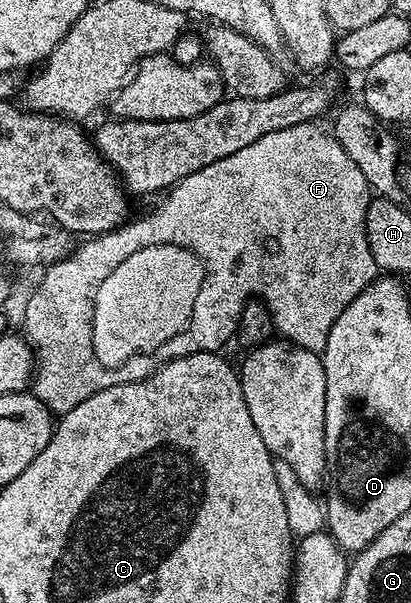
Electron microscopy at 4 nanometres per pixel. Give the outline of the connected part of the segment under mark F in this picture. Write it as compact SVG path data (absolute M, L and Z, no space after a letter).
M315 122L303 123L290 129L278 129L278 133L266 133L266 137L258 137L254 145L246 145L246 149L230 153L230 157L222 157L222 161L214 161L214 165L206 165L206 169L190 173L190 177L173 185L163 196L165 199L149 215L140 215L137 219L129 218L115 231L106 231L81 242L72 254L41 274L44 276L41 277L40 284L33 289L32 296L24 303L22 335L34 348L31 394L39 397L53 416L65 415L67 411L74 409L74 405L107 387L140 382L152 374L162 361L203 351L219 352L220 346L228 338L231 340L235 336L236 323L248 300L260 300L268 307L275 330L287 342L307 351L323 353L334 321L338 321L342 309L346 309L346 305L350 305L350 301L354 301L354 297L358 297L362 289L369 287L378 278L378 268L368 248L366 213L370 202L370 188L366 177L362 177L358 165L354 165L354 161L346 157L342 145L327 130L319 131L316 126Z

